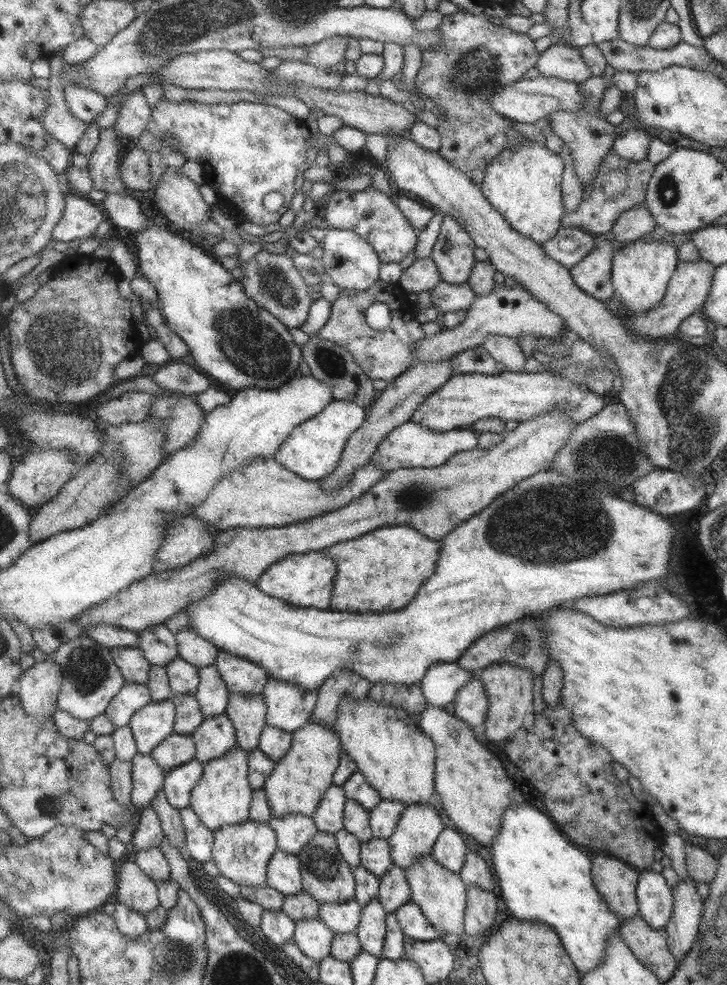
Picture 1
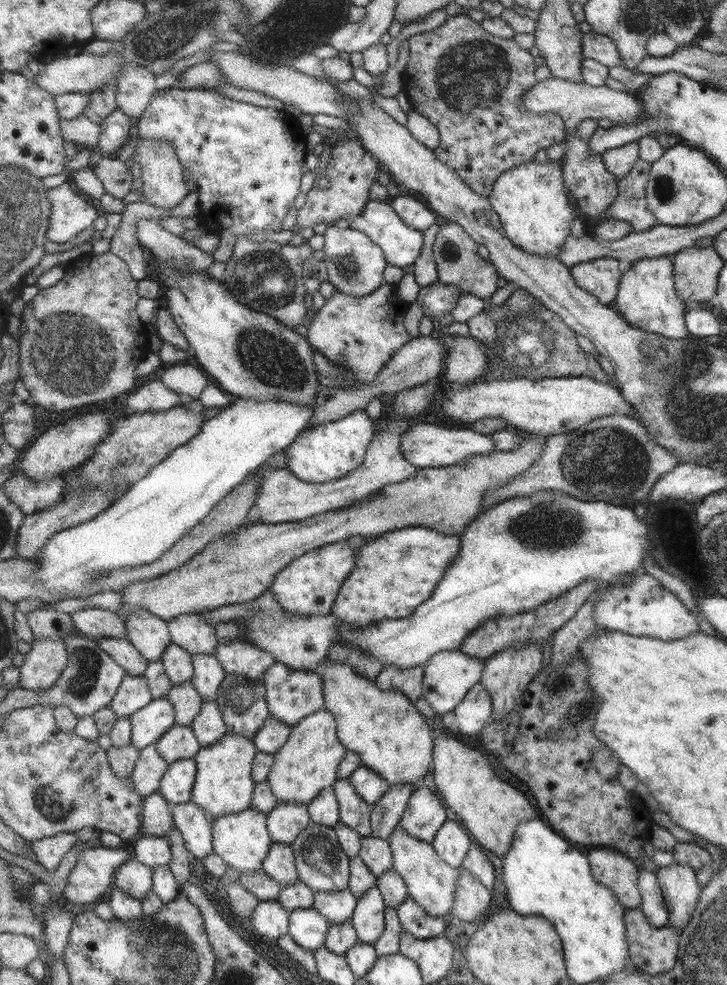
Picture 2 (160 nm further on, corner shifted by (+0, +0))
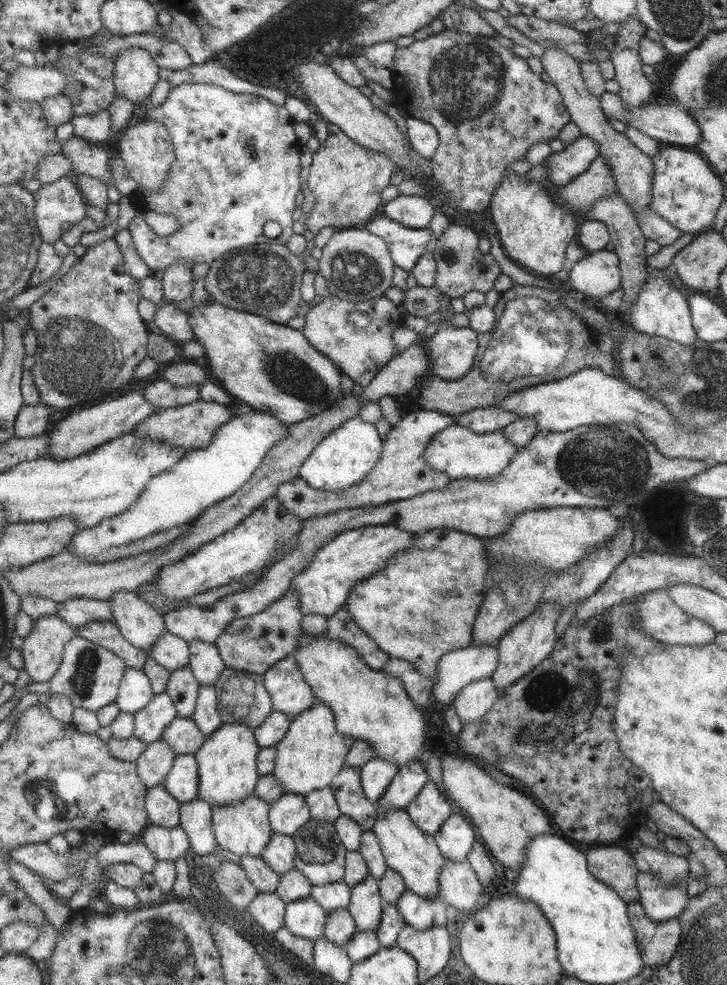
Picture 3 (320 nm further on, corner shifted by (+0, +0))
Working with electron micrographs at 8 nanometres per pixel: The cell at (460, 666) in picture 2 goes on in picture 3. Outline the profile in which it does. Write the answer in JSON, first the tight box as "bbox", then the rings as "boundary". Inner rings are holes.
{"bbox":[434,642,498,704],"boundary":[[[497,642],[481,646],[468,646],[448,652],[439,661],[438,680],[434,694],[437,702],[452,704],[463,687],[470,682],[490,678],[498,663]]]}

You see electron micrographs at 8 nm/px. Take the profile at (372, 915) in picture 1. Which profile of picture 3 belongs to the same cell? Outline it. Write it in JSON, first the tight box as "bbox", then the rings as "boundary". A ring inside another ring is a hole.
{"bbox":[348,874,386,932],"boundary":[[[371,874],[365,877],[360,883],[352,888],[352,899],[348,909],[356,920],[356,927],[359,932],[376,931],[381,924],[383,911],[386,903],[380,892],[380,880],[373,877]]]}

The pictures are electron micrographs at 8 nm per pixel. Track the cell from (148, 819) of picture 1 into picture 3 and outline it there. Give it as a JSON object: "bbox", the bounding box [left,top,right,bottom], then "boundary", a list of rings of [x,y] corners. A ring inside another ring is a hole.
{"bbox":[146,785,182,828],"boundary":[[[163,785],[155,786],[148,791],[146,809],[149,813],[149,824],[165,828],[175,828],[181,824],[182,803],[173,798]]]}

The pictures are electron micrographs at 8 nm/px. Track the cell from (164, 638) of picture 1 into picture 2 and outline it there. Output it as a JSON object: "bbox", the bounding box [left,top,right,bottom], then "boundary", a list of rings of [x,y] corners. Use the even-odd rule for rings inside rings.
{"bbox":[126,609,173,661],"boundary":[[[139,609],[126,616],[128,639],[137,650],[150,661],[162,658],[167,647],[173,643],[168,622],[145,609]]]}

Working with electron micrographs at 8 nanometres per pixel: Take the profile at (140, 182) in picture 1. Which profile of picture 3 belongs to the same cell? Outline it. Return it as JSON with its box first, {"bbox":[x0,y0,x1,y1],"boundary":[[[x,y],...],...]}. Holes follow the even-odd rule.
{"bbox":[61,136,113,185],"boundary":[[[75,136],[62,143],[61,153],[71,160],[75,175],[87,174],[113,185],[113,172],[110,166],[112,159],[109,158],[109,152],[101,146]]]}

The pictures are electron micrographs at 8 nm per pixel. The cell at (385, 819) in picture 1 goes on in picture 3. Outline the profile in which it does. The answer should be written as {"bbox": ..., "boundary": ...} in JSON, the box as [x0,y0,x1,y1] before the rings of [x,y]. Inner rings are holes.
{"bbox":[378,760,429,809],"boundary":[[[413,760],[405,768],[400,768],[378,804],[386,809],[406,809],[414,803],[429,782],[429,774],[422,760]]]}

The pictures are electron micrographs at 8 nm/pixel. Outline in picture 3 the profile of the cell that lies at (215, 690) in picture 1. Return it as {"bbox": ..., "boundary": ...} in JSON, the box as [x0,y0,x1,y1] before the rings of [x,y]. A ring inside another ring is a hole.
{"bbox":[190,641,228,686],"boundary":[[[205,641],[190,642],[190,667],[201,686],[215,685],[228,667],[216,644]]]}

